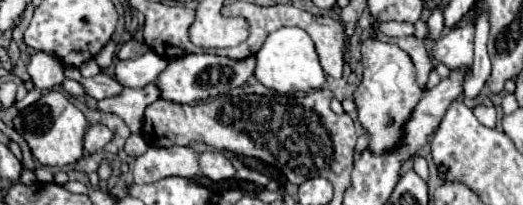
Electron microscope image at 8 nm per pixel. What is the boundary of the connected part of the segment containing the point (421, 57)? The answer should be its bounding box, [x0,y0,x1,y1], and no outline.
[375,31,431,89]

